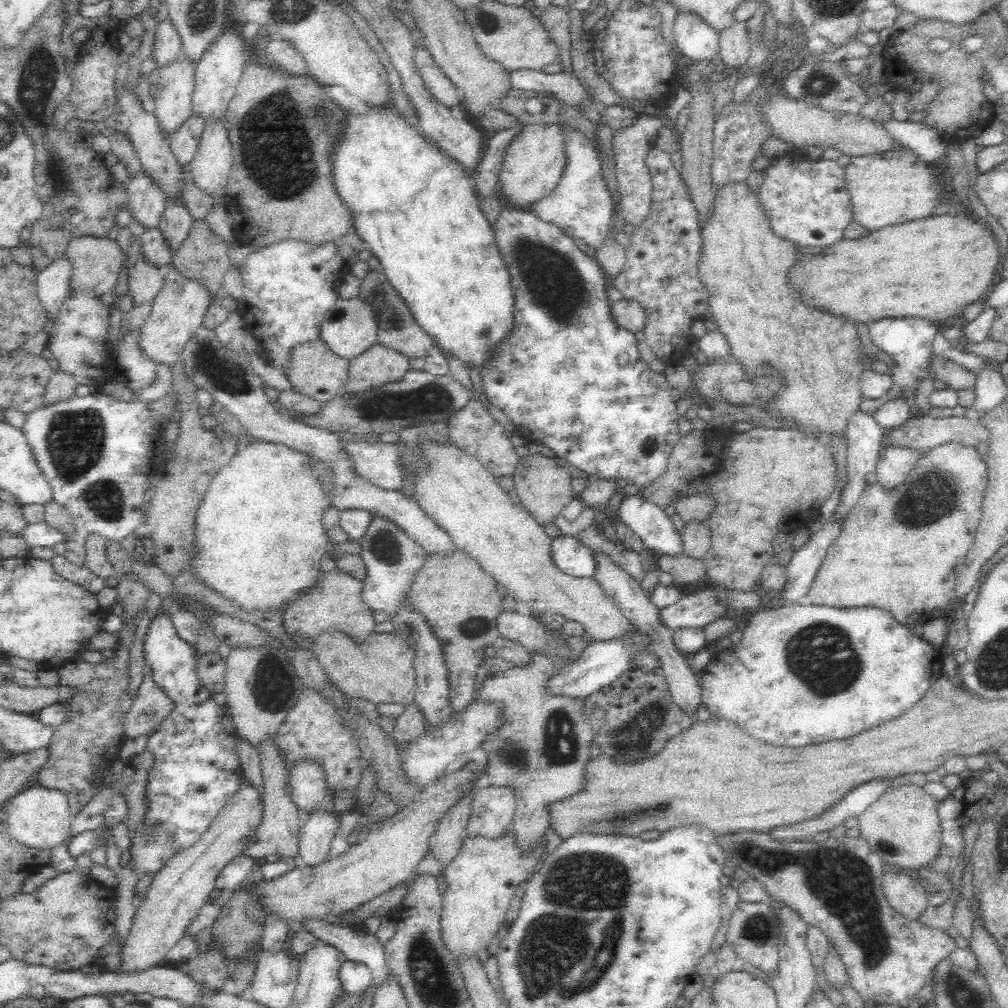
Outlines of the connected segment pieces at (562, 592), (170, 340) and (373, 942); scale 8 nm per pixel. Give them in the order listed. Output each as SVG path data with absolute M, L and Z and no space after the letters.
M425 443L420 445L427 453L427 465L424 473L414 481L414 500L420 503L422 510L446 531L456 549L468 552L488 574L494 577L504 594L514 600L528 604L532 613L558 614L566 621L572 620L580 624L586 636L594 641L618 640L636 636L638 629L631 620L612 602L602 585L594 577L573 577L564 573L552 557L552 537L530 512L517 503L514 494L504 492L494 477L481 462L470 457L455 445L436 445Z
M170 262L167 265L167 273L160 292L152 300L152 312L141 326L140 347L144 354L154 359L156 364L160 362L170 366L179 360L179 354L183 351L188 339L195 334L197 328L203 324L204 316L208 309L217 302L221 296L212 295L204 281L196 277L182 275L176 265Z
M302 918L303 929L316 939L336 945L348 961L362 962L371 971L372 983L378 986L390 974L386 966L384 945L372 934L340 927L324 918Z

